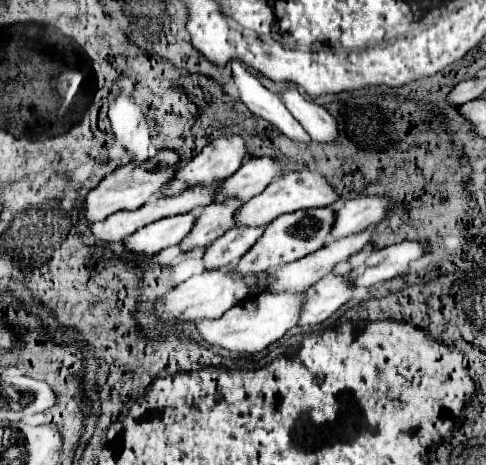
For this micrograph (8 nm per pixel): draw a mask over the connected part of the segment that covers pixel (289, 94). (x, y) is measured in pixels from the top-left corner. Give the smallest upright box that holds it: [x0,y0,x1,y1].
[280,86,338,142]

